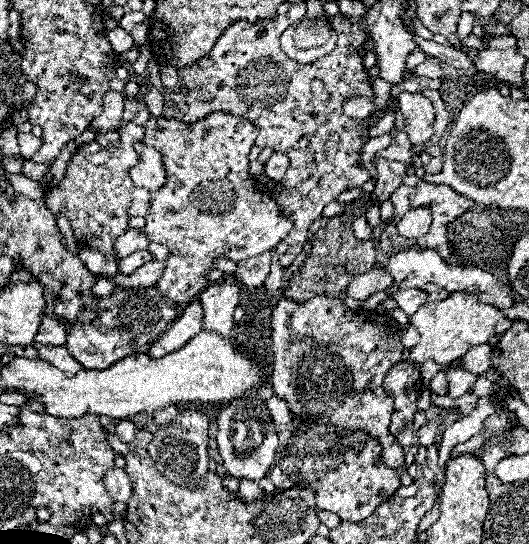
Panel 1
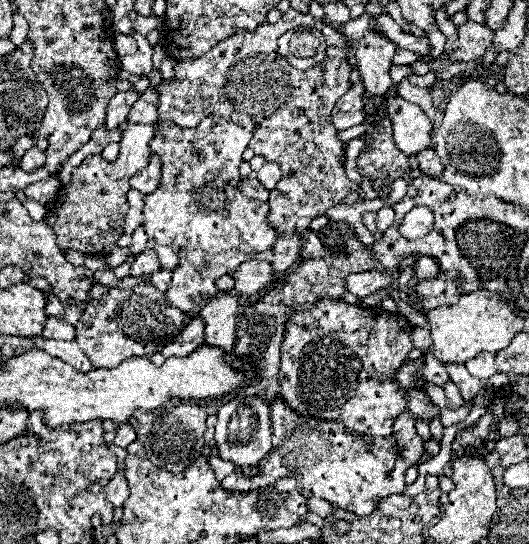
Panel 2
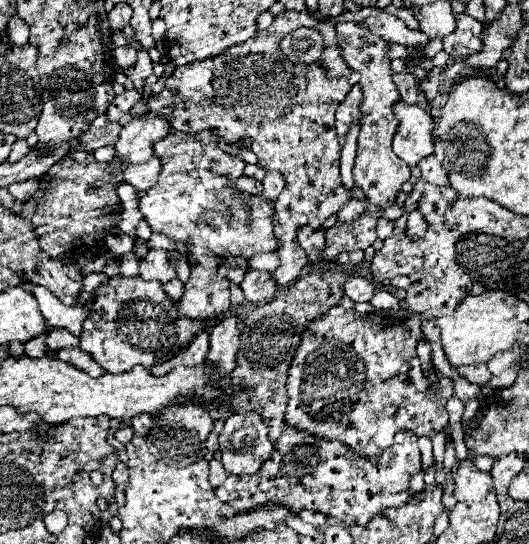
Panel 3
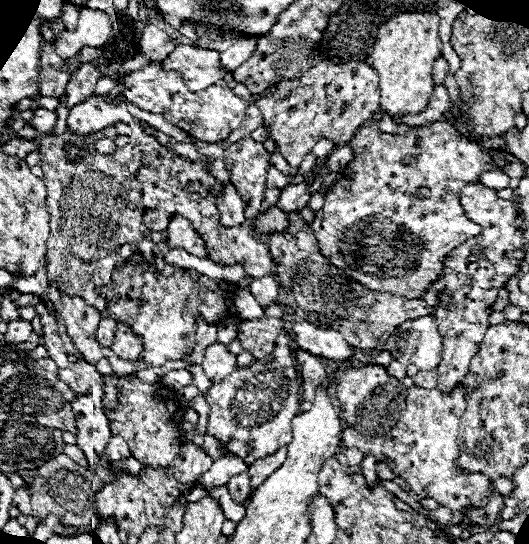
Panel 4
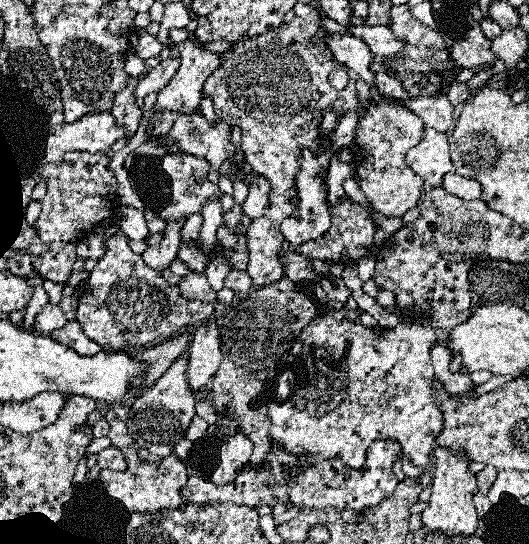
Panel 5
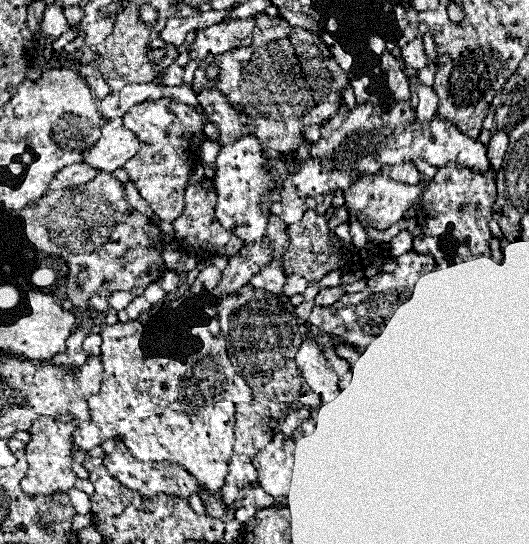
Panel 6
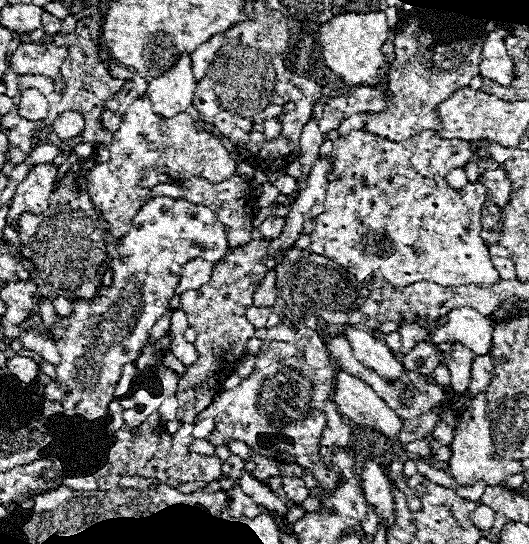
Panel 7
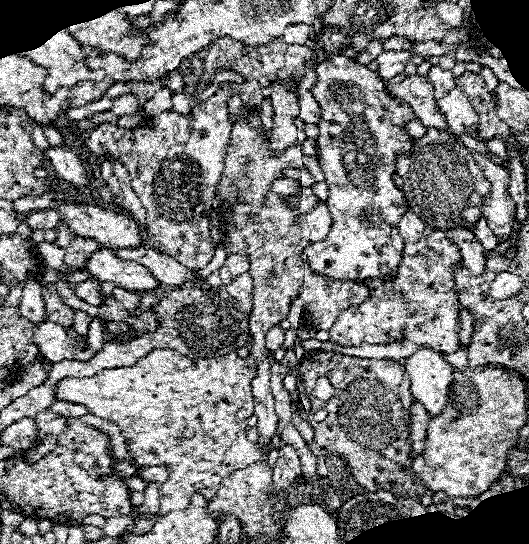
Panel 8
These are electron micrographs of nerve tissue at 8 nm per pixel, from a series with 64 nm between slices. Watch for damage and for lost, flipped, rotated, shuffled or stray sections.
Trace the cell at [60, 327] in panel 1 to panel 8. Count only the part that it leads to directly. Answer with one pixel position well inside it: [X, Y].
[128, 105]

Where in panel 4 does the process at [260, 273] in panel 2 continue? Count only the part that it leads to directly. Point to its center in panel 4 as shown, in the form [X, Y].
[264, 291]

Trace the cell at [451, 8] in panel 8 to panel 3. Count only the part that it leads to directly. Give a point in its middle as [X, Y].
[118, 18]

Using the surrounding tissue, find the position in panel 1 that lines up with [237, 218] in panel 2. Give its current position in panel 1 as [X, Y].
[240, 218]

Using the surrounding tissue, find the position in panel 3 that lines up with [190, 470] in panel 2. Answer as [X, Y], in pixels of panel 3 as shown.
[193, 472]

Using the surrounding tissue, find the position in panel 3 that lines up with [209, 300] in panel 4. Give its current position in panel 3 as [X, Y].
[222, 238]

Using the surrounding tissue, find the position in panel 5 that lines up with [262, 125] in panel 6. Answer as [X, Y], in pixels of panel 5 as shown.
[290, 130]

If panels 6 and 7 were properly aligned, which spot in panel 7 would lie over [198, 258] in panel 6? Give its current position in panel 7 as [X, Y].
[258, 205]

